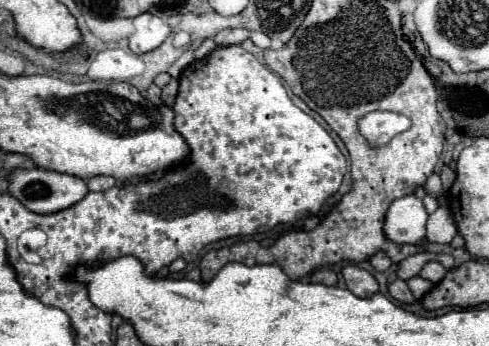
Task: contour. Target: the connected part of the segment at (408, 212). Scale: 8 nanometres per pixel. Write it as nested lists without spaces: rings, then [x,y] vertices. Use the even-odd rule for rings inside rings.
[[[407,195],[391,203],[385,219],[385,233],[395,243],[418,244],[425,239],[425,223],[427,211],[423,201],[415,195]]]

